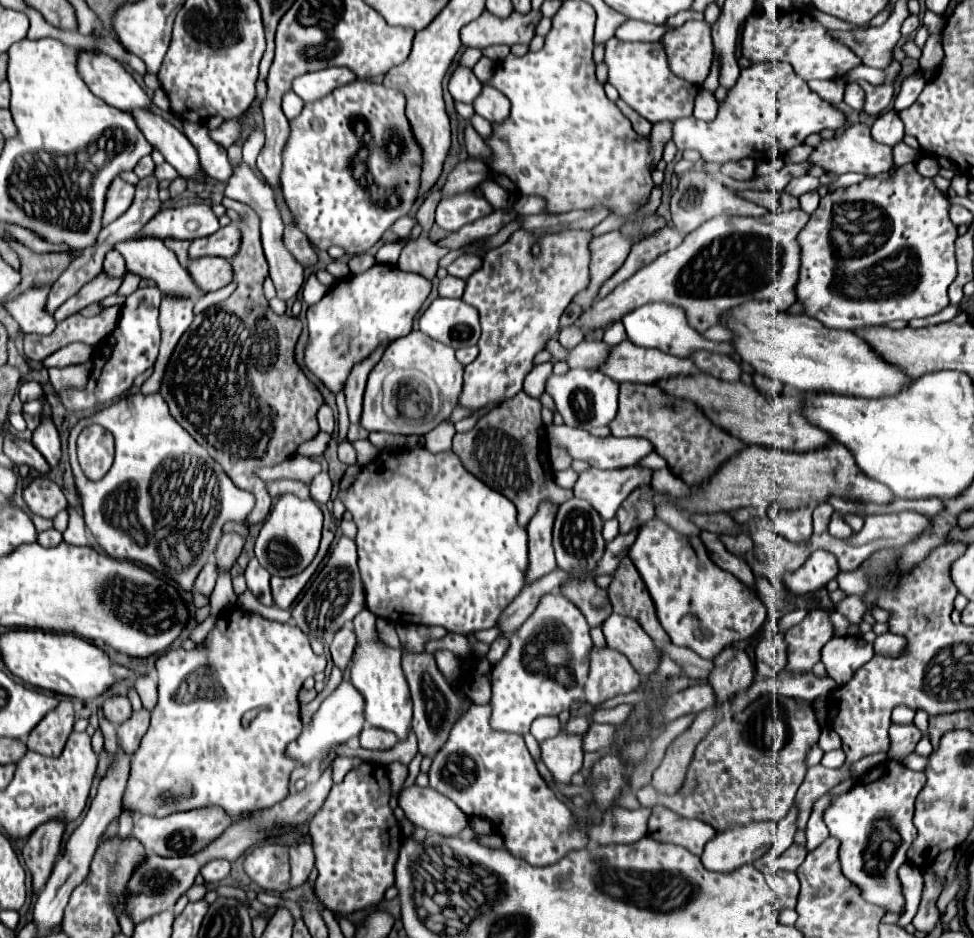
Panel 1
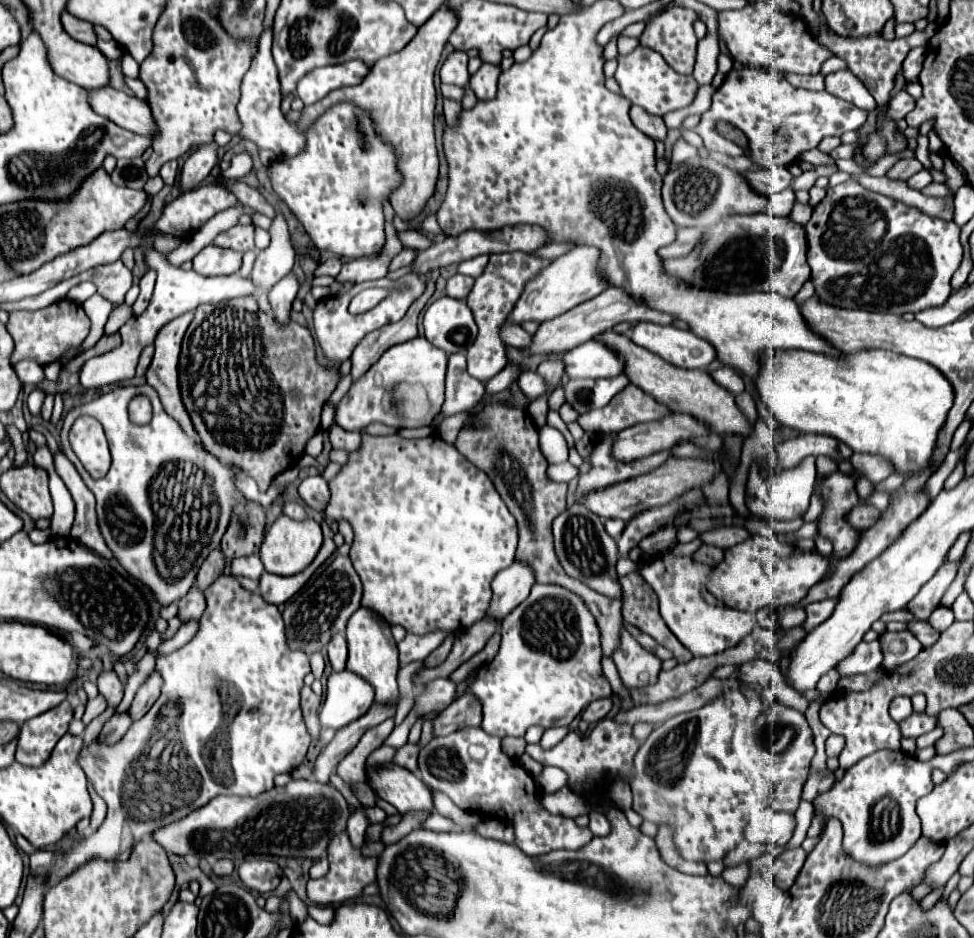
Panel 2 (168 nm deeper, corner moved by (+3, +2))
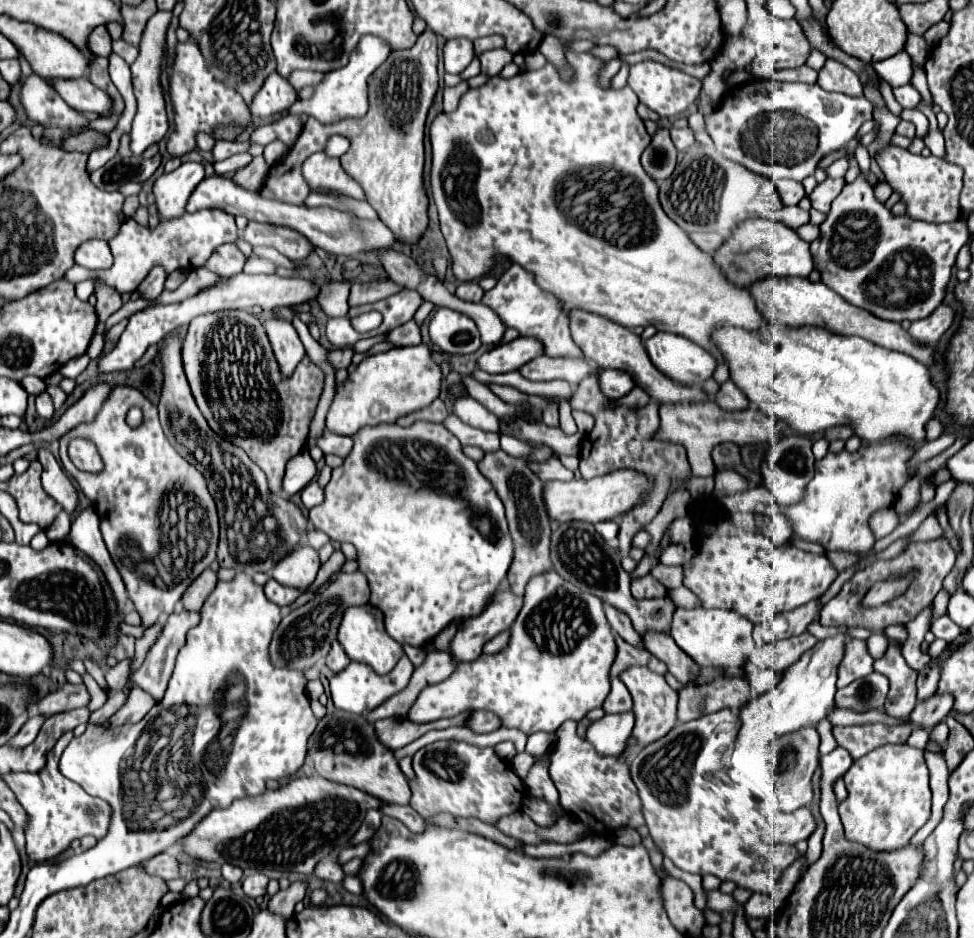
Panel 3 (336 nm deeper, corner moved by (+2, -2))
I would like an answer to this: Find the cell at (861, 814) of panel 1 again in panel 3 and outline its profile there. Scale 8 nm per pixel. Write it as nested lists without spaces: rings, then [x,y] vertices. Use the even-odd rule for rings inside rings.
[[[887,744],[853,762],[843,776],[847,798],[839,802],[845,838],[875,852],[891,852],[911,842],[931,816],[929,772],[923,750],[907,744]]]

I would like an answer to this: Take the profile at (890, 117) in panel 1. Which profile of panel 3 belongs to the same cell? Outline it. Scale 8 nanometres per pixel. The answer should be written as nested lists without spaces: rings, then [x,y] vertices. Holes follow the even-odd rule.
[[[911,84],[893,88],[893,96],[895,96],[895,100],[897,100],[903,108],[915,108],[915,104],[921,100],[919,92],[917,92]]]

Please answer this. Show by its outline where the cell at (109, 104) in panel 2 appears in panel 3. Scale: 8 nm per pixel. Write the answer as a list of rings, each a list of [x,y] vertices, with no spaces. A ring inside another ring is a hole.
[[[89,78],[81,80],[49,80],[53,86],[57,86],[57,92],[61,98],[79,112],[95,112],[103,118],[109,118],[113,114],[113,100],[107,92],[93,86]]]

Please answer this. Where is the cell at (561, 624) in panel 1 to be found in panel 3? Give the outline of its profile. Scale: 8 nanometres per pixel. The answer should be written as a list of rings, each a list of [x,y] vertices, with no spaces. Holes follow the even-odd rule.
[[[555,570],[529,580],[523,598],[523,608],[509,630],[511,638],[507,648],[497,654],[479,656],[473,662],[461,662],[453,676],[419,694],[407,720],[427,724],[441,718],[453,718],[467,710],[487,710],[499,716],[503,728],[517,728],[529,736],[535,732],[555,732],[565,720],[579,722],[589,710],[601,708],[611,690],[609,664],[613,664],[615,656],[615,640],[605,620],[601,600],[593,594],[581,592],[577,586],[557,576]]]

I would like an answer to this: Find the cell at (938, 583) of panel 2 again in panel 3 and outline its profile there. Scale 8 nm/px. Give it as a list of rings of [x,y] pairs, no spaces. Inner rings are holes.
[[[891,640],[883,658],[875,660],[875,672],[881,672],[889,678],[890,689],[885,703],[885,712],[891,718],[907,720],[913,706],[917,704],[917,672],[907,666],[901,654],[901,640]]]

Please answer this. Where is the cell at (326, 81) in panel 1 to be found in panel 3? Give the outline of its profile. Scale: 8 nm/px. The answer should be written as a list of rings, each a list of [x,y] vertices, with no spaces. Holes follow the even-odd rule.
[[[365,36],[361,38],[359,48],[355,48],[353,56],[349,58],[349,64],[343,66],[341,70],[333,70],[329,74],[325,74],[325,78],[313,86],[313,96],[311,98],[301,98],[297,100],[288,113],[290,114],[307,114],[307,116],[315,116],[319,122],[329,124],[335,122],[339,118],[361,118],[367,114],[369,110],[369,88],[367,88],[367,80],[373,74],[373,70],[377,70],[383,60],[389,56],[391,50],[385,48],[383,40],[377,40],[375,36]]]

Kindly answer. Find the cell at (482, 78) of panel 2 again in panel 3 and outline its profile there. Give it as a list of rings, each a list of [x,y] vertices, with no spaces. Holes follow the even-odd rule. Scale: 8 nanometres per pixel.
[[[497,48],[497,50],[489,50],[489,52],[483,52],[483,56],[479,56],[481,60],[481,74],[493,78],[497,76],[505,64],[509,64],[513,58],[511,52],[505,52],[505,48]]]

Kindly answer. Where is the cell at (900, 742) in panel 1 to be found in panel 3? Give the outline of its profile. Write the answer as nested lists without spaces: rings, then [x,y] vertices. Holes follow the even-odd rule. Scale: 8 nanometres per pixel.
[[[931,696],[925,702],[917,702],[917,706],[911,712],[911,722],[917,728],[933,728],[937,726],[949,712],[951,712],[951,704],[953,700],[949,700],[949,696]]]

